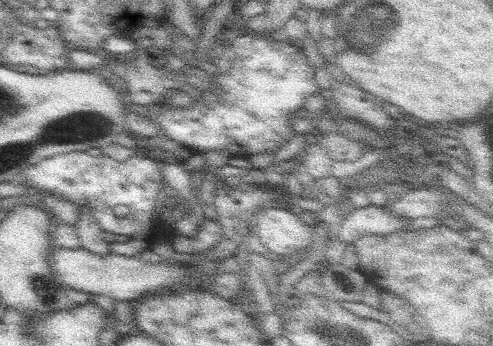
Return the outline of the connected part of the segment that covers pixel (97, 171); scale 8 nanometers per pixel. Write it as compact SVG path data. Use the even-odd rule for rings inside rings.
M71 151L60 155L49 157L44 161L32 165L22 176L22 180L29 187L34 187L38 191L44 191L67 197L73 201L74 205L86 205L90 209L90 213L97 217L99 224L103 227L103 231L109 231L114 235L128 235L128 237L136 238L140 233L145 233L151 229L153 225L152 212L154 208L160 205L158 193L163 187L164 176L161 162L150 157L141 157L137 154L130 157L127 161L117 161L112 159L109 151L106 155L99 156L89 155L85 151Z

